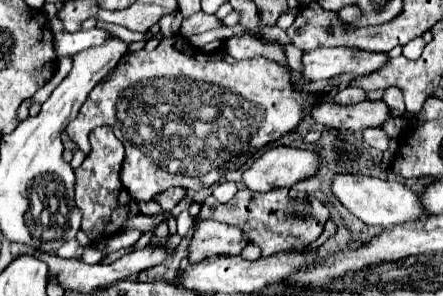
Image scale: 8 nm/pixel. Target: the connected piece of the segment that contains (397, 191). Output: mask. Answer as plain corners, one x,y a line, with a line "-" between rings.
337,174
331,182
331,192
333,196
361,222
371,224
371,226
381,226
381,228
391,228
395,224
403,222
417,222
427,218
425,210
421,208
419,194
409,190
405,184
397,180
379,180
371,176
355,176
355,174

